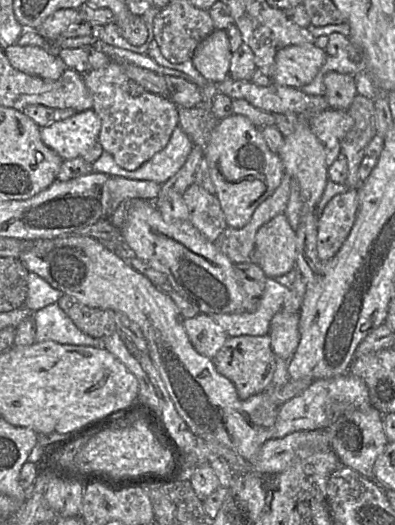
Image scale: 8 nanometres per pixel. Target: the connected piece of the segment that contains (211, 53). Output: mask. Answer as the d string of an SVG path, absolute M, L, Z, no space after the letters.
M215 29L198 45L191 62L206 80L218 85L229 78L232 53L227 32Z

